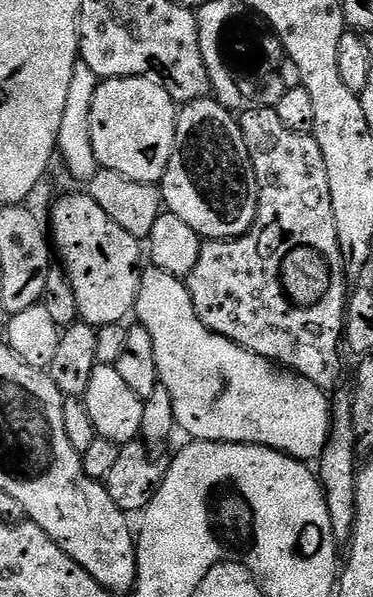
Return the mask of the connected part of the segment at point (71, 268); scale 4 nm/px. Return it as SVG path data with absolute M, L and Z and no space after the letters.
M80 191L63 197L51 209L49 237L57 254L58 264L73 283L73 295L77 295L79 316L93 326L118 325L132 316L139 294L140 238L129 235L125 227L117 227L90 193Z

